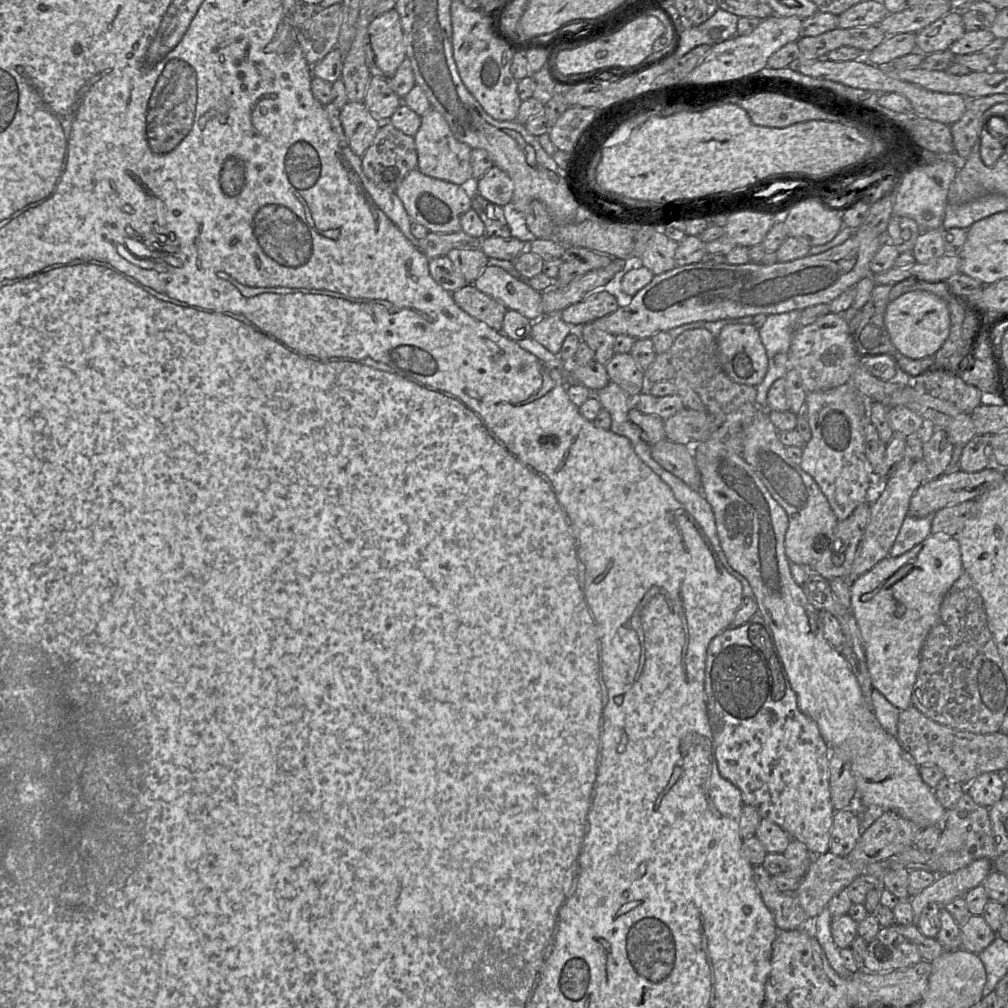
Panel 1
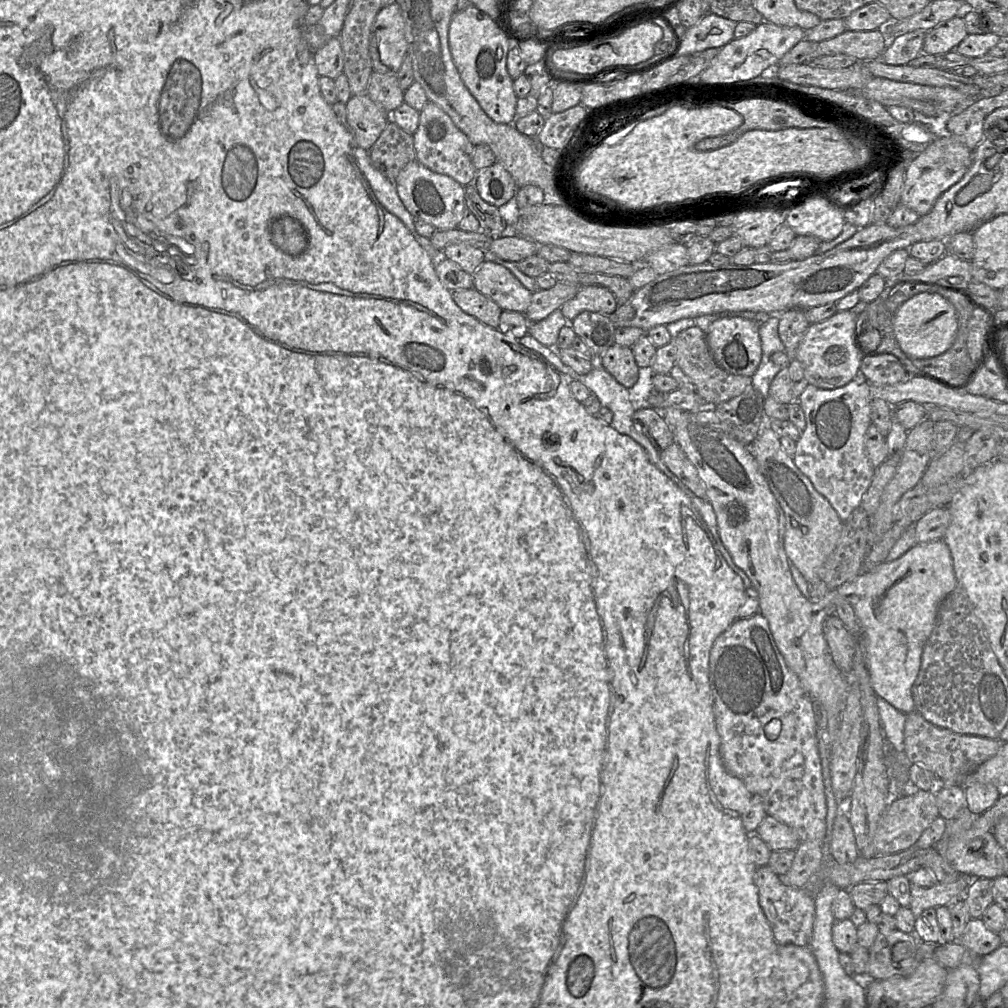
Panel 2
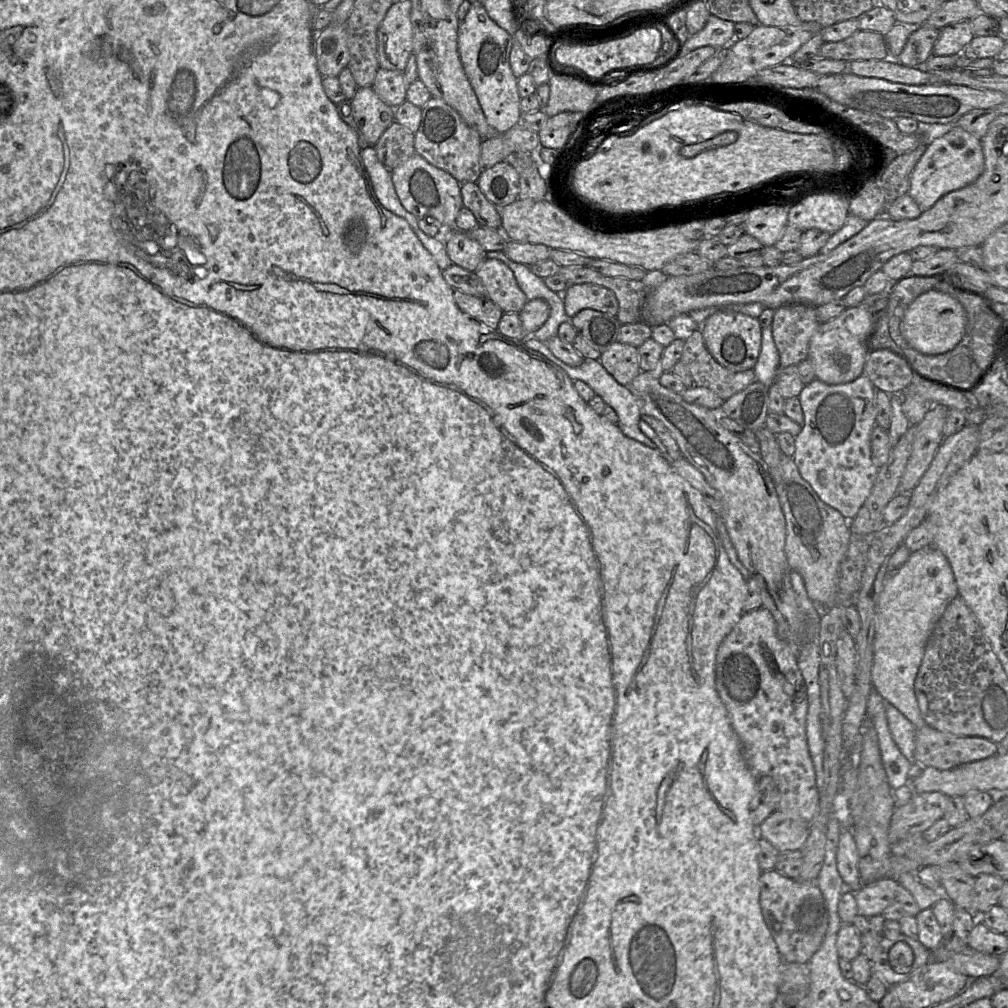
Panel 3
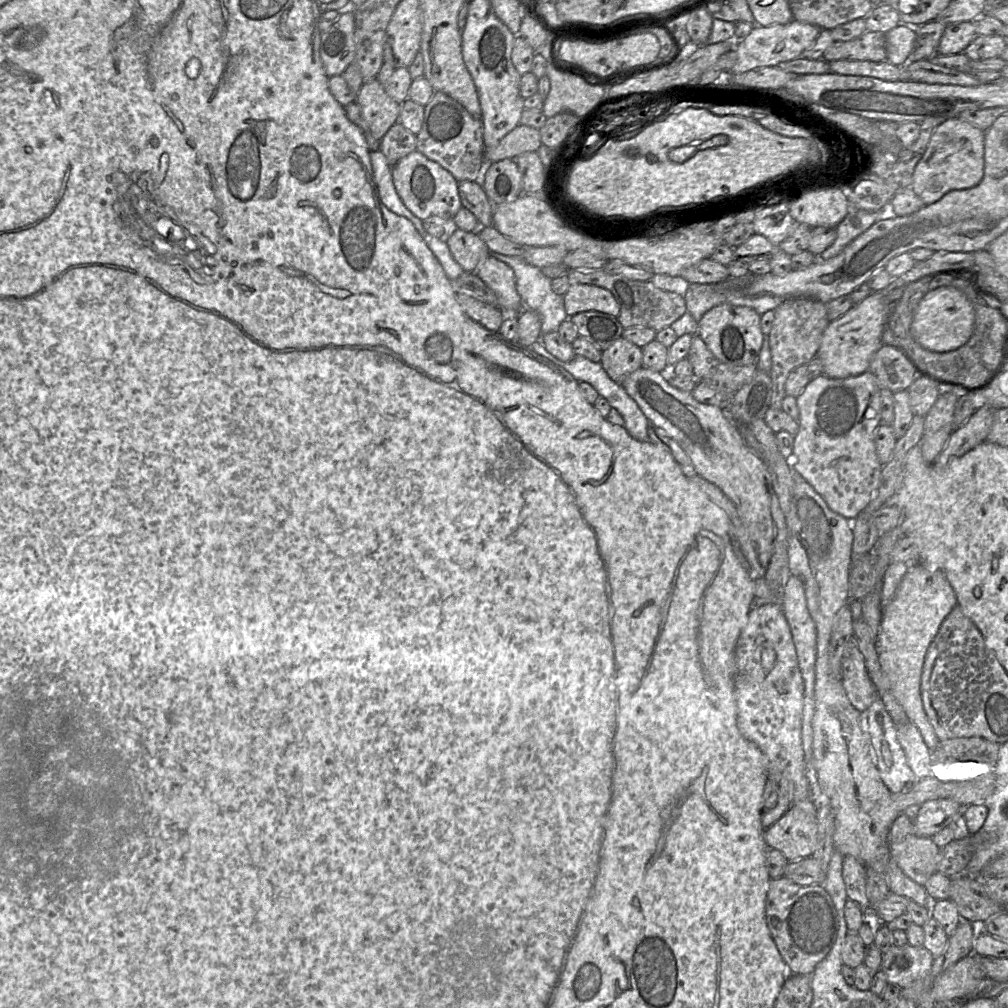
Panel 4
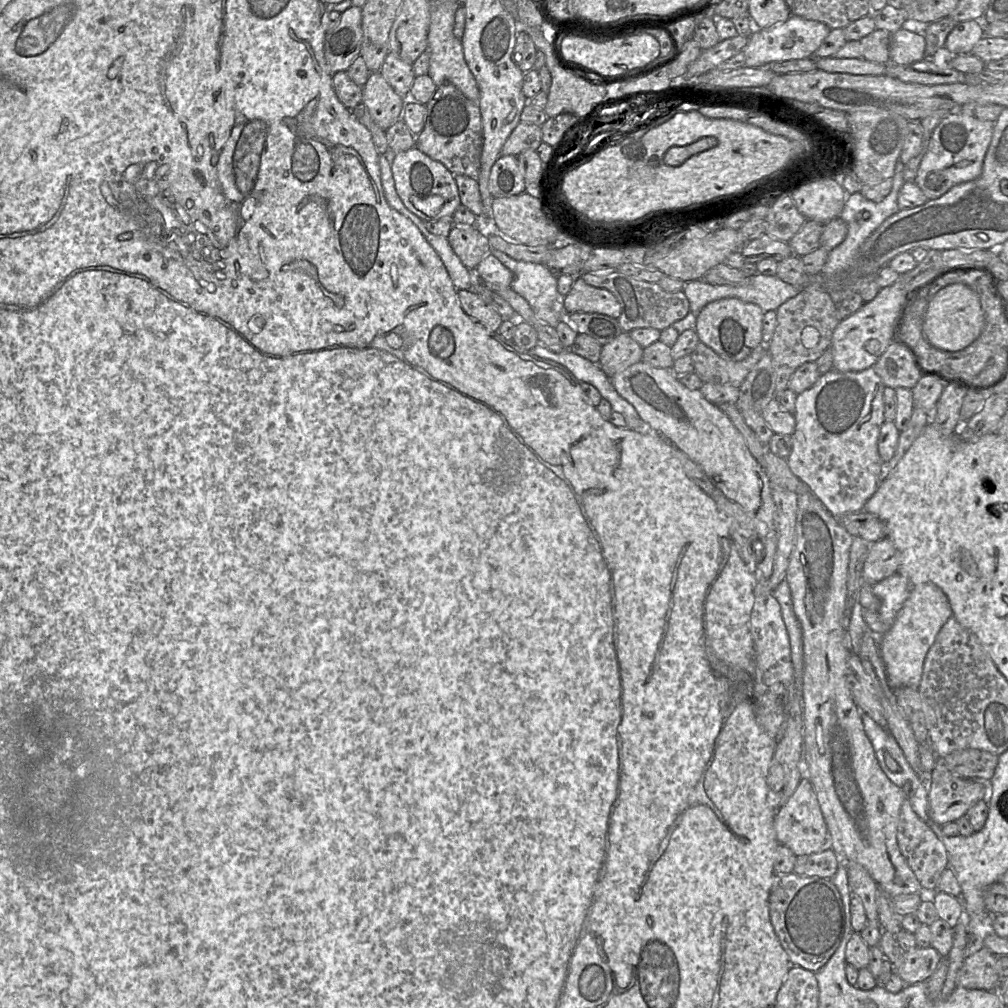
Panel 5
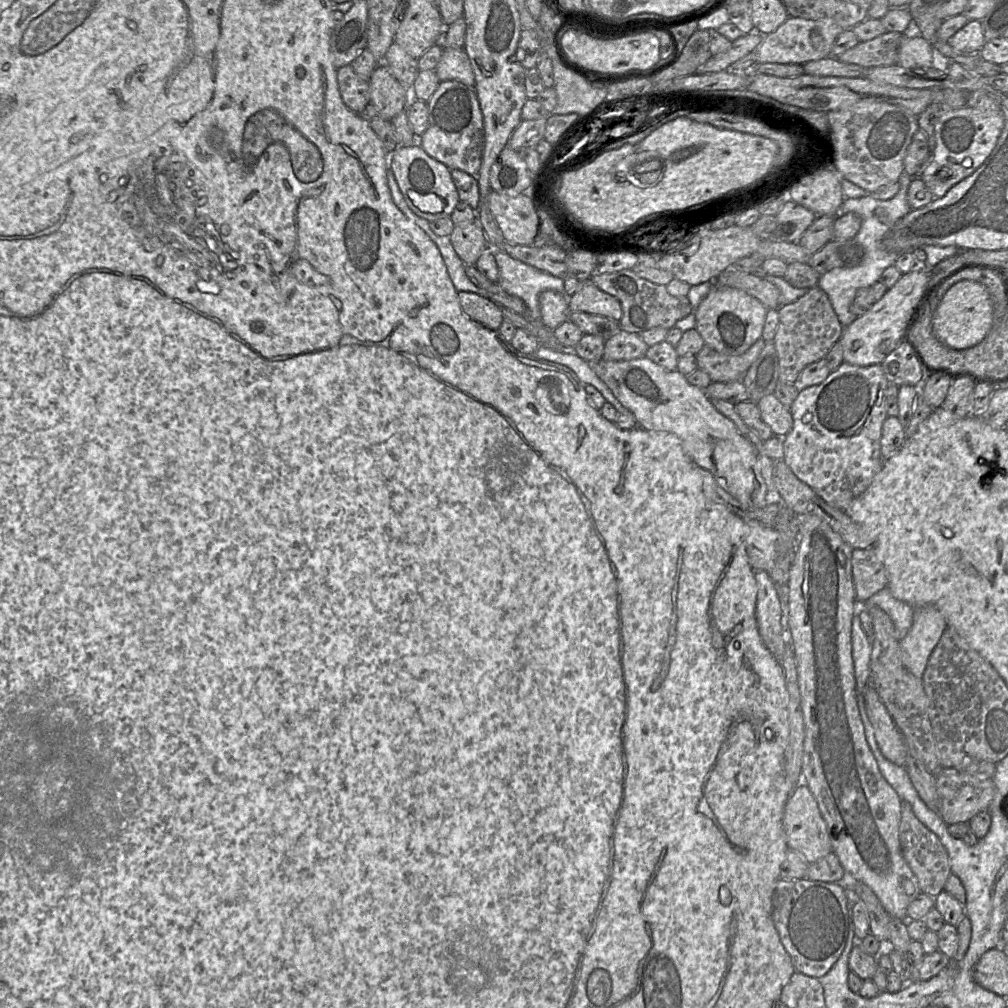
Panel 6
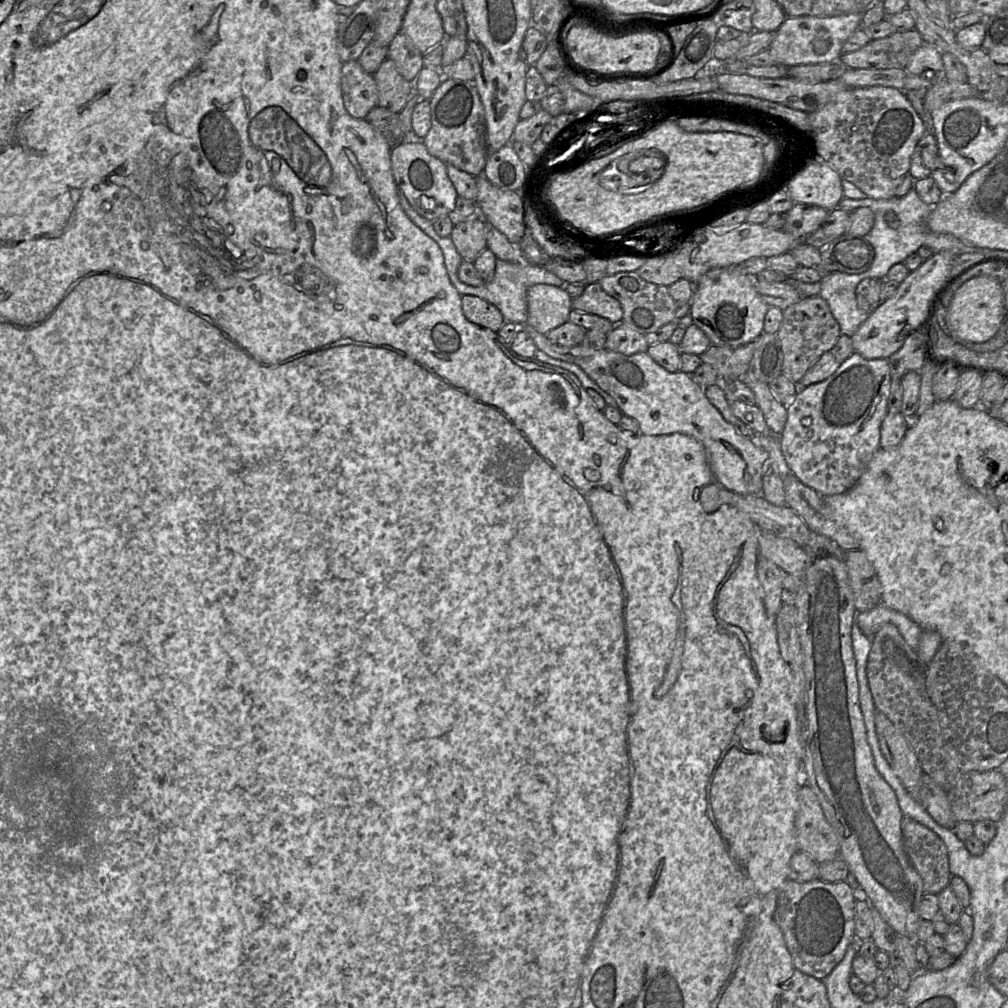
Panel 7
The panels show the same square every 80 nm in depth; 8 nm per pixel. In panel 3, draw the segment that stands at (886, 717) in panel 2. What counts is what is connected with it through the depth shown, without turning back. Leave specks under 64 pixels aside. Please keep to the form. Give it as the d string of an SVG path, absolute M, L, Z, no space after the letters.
M886 703L885 712L893 740L901 753L914 762L915 726L890 703Z

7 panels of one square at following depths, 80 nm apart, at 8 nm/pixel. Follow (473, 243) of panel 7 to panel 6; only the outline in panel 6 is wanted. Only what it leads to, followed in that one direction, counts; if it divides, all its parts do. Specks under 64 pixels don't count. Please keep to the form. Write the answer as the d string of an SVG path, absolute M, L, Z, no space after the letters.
M478 221L455 225L450 241L465 265L475 265L482 253L489 249L489 242Z

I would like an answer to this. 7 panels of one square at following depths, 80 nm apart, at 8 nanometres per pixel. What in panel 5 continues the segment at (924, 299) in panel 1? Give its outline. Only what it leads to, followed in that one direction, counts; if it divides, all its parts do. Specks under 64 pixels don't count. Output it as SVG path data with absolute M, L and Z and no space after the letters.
M951 284L940 288L938 291L929 294L923 303L928 302L923 333L926 340L935 348L946 351L960 351L972 344L982 332L984 327L984 314L978 295L964 284Z

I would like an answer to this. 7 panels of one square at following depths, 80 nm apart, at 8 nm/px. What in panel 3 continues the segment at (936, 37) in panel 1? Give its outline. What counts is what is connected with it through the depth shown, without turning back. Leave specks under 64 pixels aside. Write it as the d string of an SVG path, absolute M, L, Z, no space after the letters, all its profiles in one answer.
M969 20L949 24L940 29L939 37L933 46L933 55L958 55L973 38Z

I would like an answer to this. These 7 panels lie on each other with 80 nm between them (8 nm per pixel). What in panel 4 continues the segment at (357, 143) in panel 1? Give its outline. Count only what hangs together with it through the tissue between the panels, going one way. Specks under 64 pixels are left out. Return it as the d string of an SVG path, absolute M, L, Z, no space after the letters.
M375 78L366 81L358 94L356 100L361 107L364 120L369 129L368 140L371 151L376 143L399 122L401 104L393 100L384 90L380 82Z

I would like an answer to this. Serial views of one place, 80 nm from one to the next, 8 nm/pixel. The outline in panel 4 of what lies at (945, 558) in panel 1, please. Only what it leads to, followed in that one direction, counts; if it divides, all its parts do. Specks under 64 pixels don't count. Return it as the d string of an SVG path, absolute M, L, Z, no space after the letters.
M918 562L909 564L908 570L902 578L894 597L882 610L879 633L876 638L879 663L884 677L890 684L890 690L902 706L909 721L919 731L930 752L936 749L938 740L923 709L920 696L921 675L928 647L936 636L941 623L956 604L955 592L942 570L937 569L935 565L923 565Z

